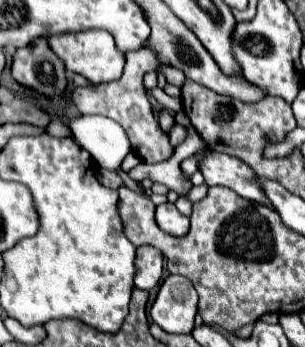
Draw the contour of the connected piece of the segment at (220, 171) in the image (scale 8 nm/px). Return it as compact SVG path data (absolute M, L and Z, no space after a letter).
M207 149L205 155L199 159L199 171L203 173L205 183L209 187L213 187L213 185L229 187L239 197L245 197L245 199L257 201L257 203L265 203L271 207L269 199L265 199L265 195L261 195L261 187L257 187L257 183L253 183L255 171L241 159Z

